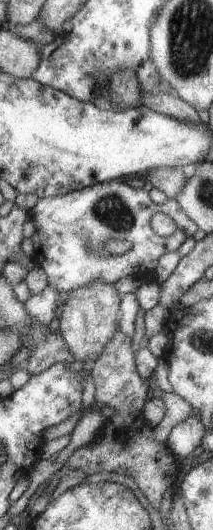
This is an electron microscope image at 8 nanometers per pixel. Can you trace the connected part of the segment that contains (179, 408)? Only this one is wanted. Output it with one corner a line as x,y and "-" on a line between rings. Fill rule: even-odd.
154,388
154,392
162,398
167,409
166,416
162,418
160,424
153,430
154,436
156,436
158,442
166,443
172,428
194,415
193,408
174,392
168,394
167,392
156,390
156,388

